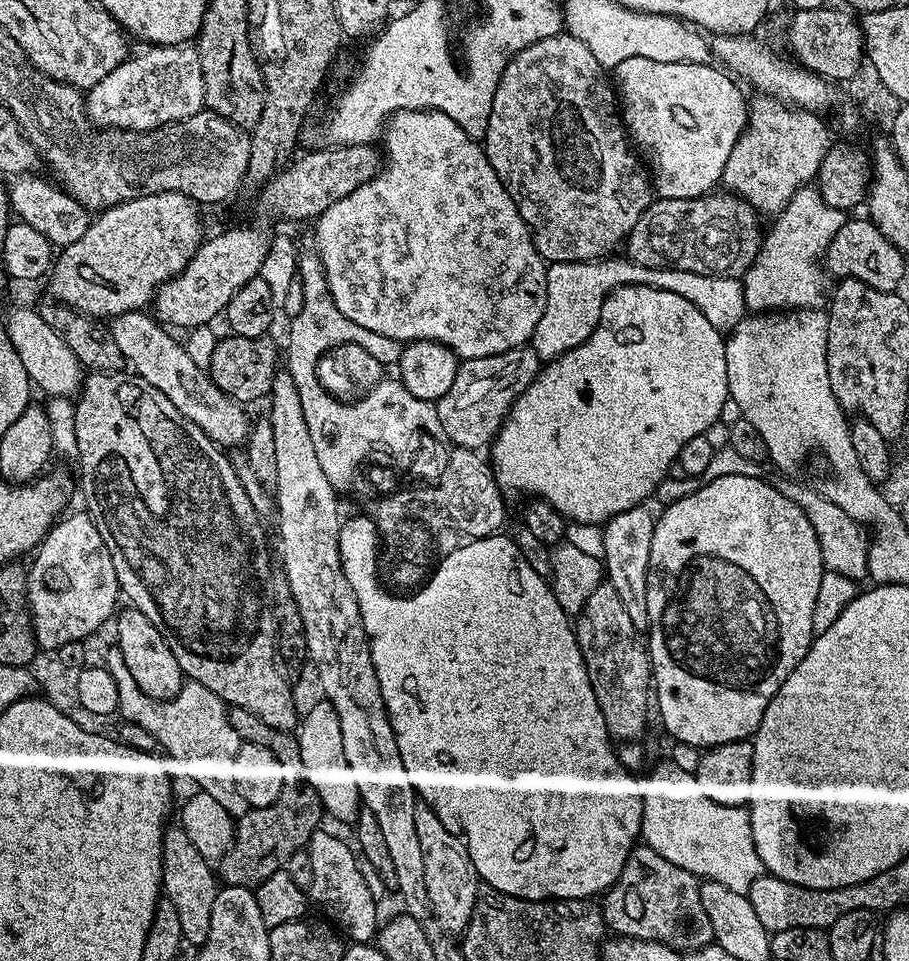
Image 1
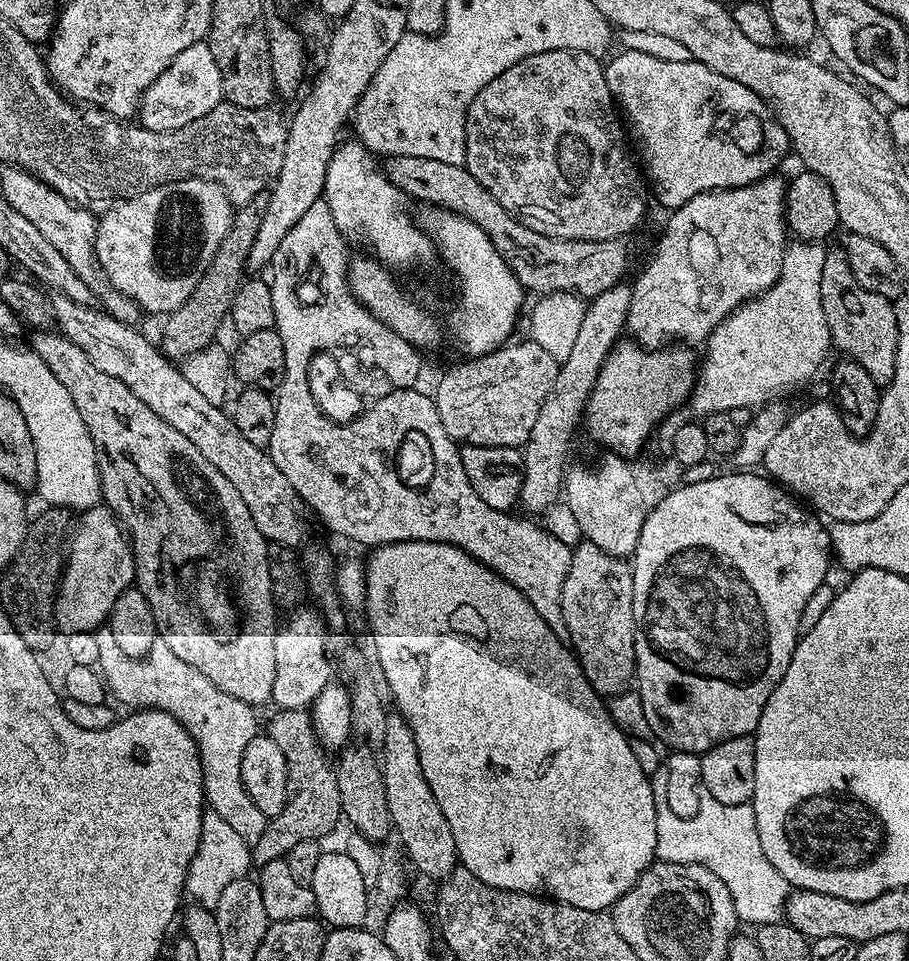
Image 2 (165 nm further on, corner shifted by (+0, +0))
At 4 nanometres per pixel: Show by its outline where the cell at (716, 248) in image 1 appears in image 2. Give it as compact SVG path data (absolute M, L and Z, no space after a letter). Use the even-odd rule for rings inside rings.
M390 156L383 161L382 171L384 177L403 192L405 197L412 199L413 196L416 200L425 200L425 205L456 212L478 225L488 235L490 242L494 242L498 254L502 254L502 258L508 263L510 270L518 278L518 282L529 293L536 292L535 294L543 297L552 292L571 292L581 298L593 298L621 283L628 272L628 248L624 245L623 239L559 240L538 234L525 226L521 220L511 216L494 198L494 194L490 194L490 190L486 190L486 186L482 186L482 182L478 182L478 178L474 178L474 174L468 172L464 164L437 162L432 158Z

